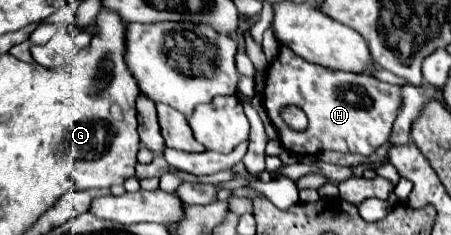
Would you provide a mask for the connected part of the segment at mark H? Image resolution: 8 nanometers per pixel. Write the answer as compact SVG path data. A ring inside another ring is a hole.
M281 45L275 61L267 67L263 89L265 111L279 133L281 145L297 155L319 155L323 151L343 151L371 155L383 145L399 115L403 97L399 85L383 83L375 77L355 75L345 71L325 69L295 55L287 45ZM283 105L297 105L305 111L309 127L305 131L289 129L279 111Z

